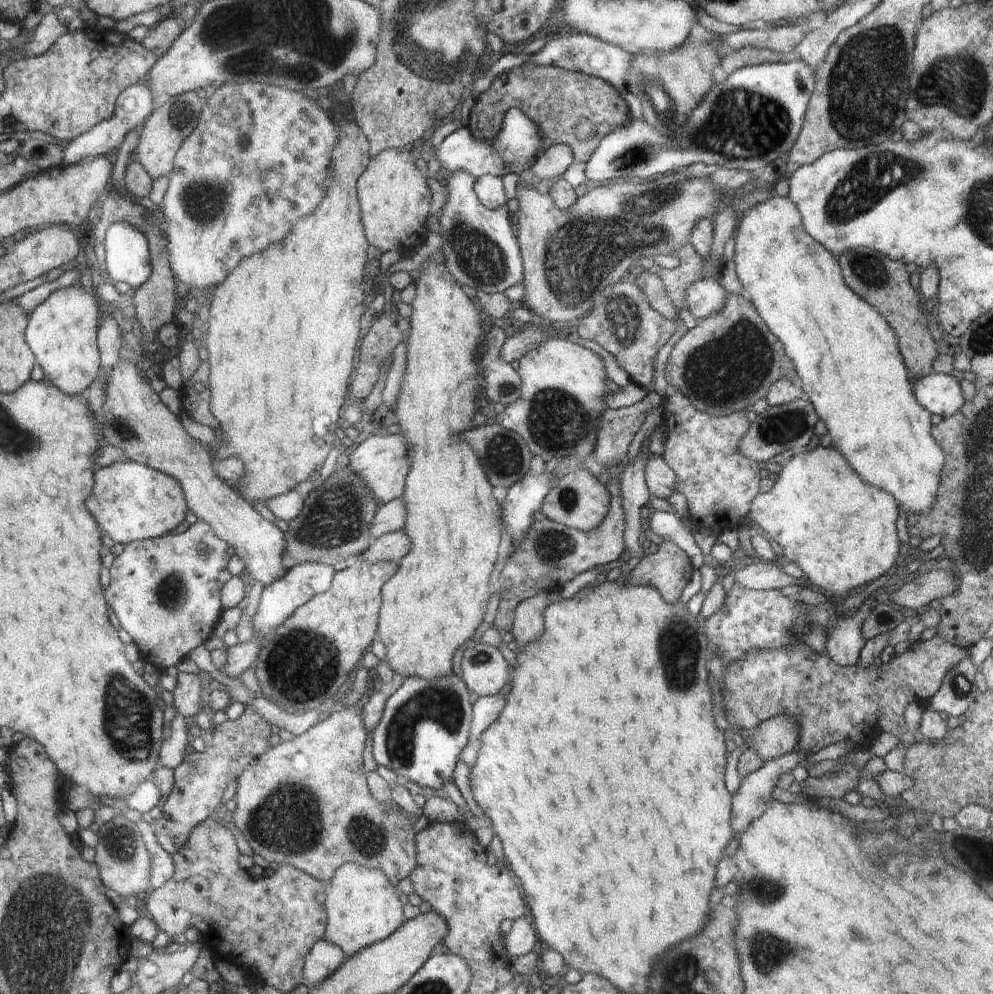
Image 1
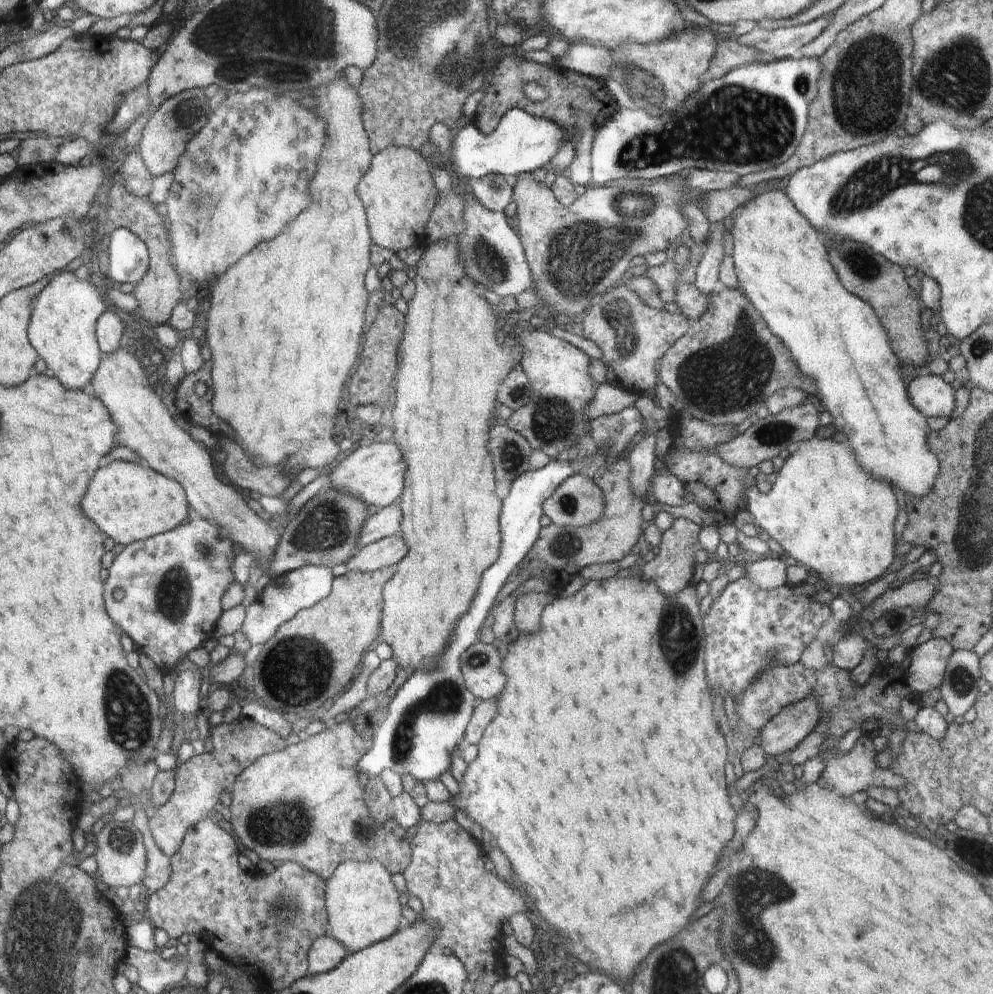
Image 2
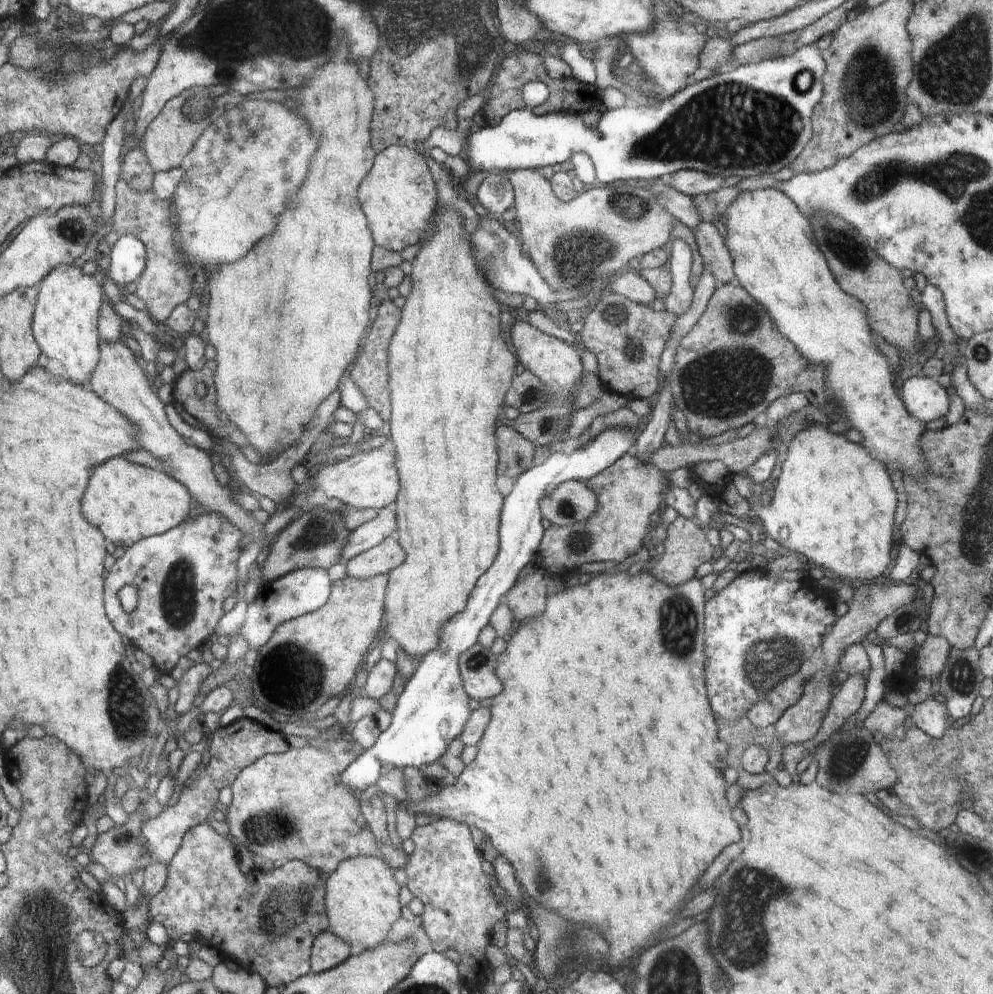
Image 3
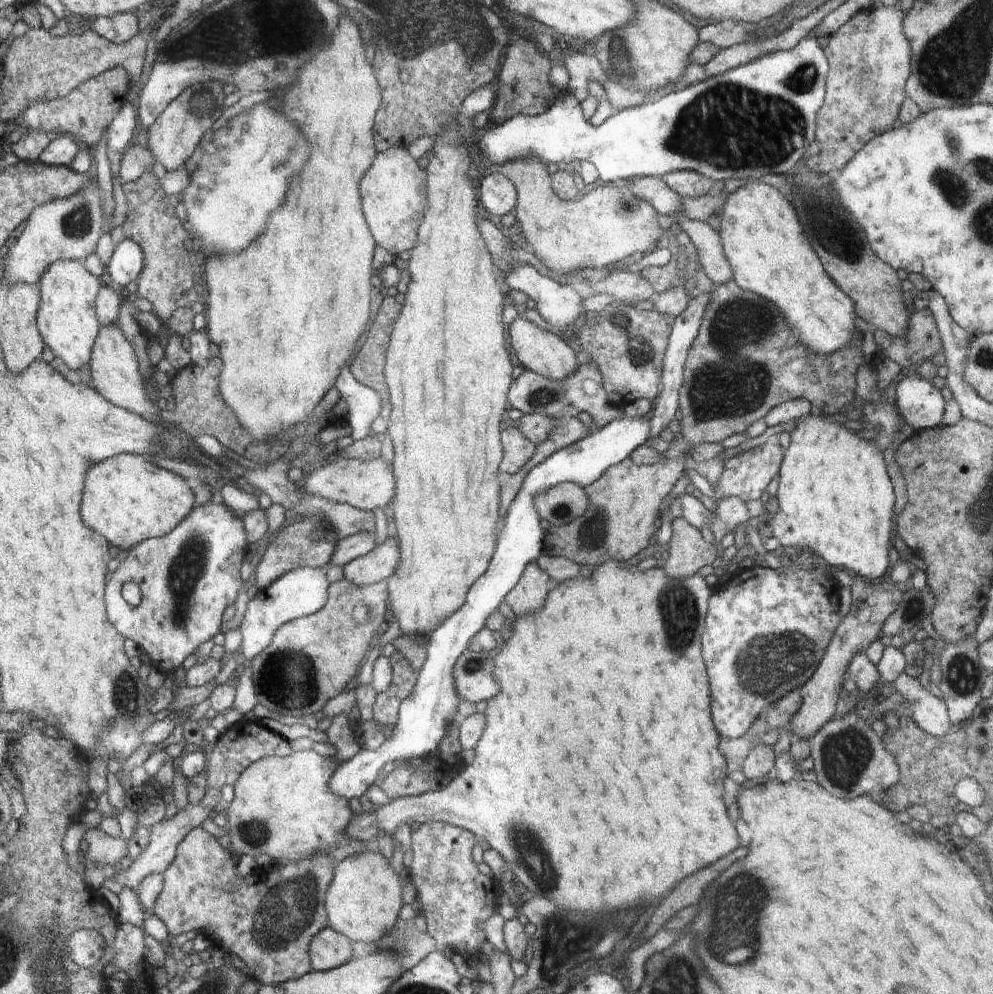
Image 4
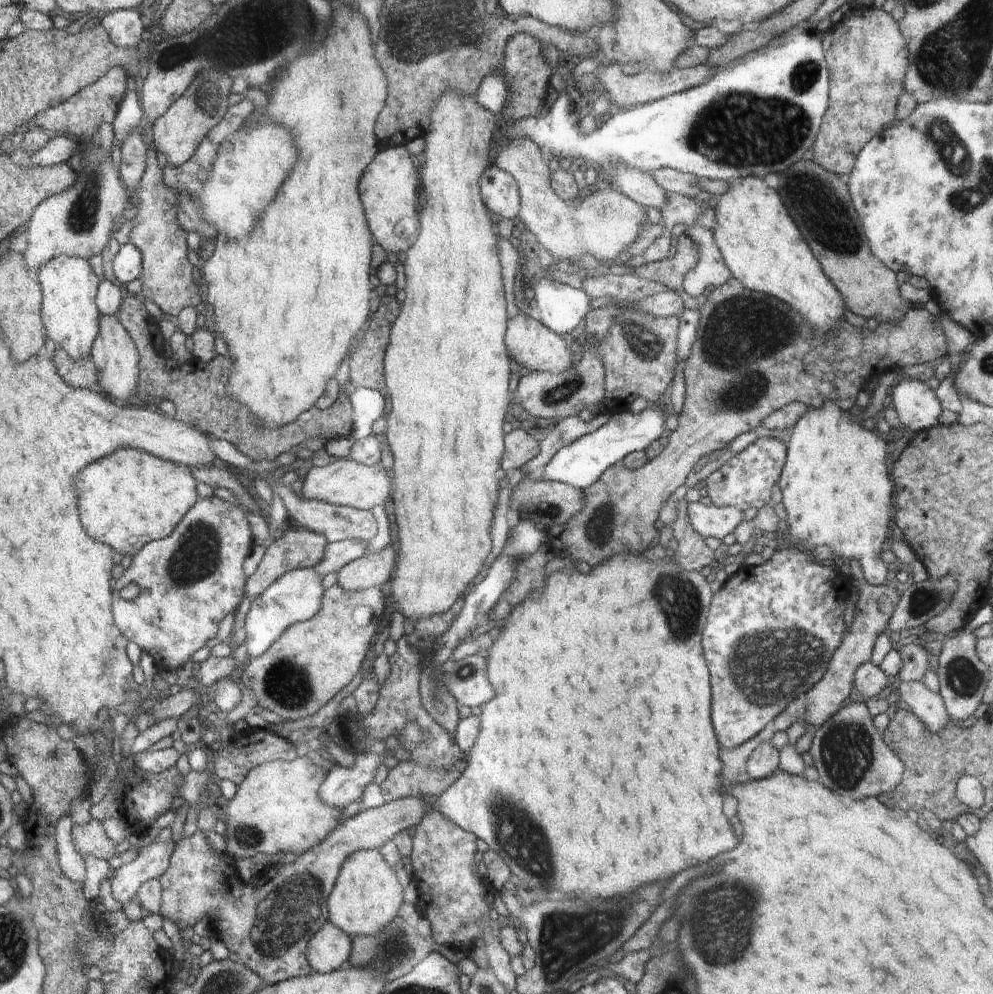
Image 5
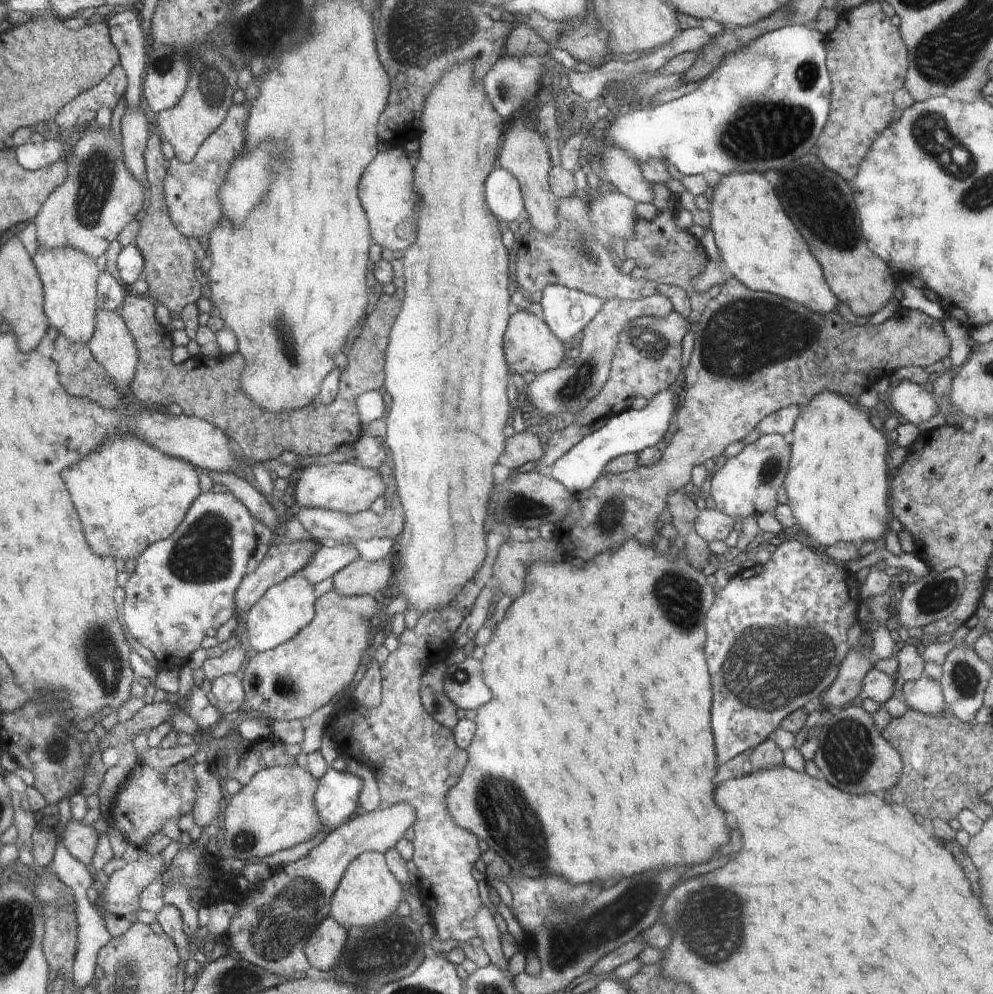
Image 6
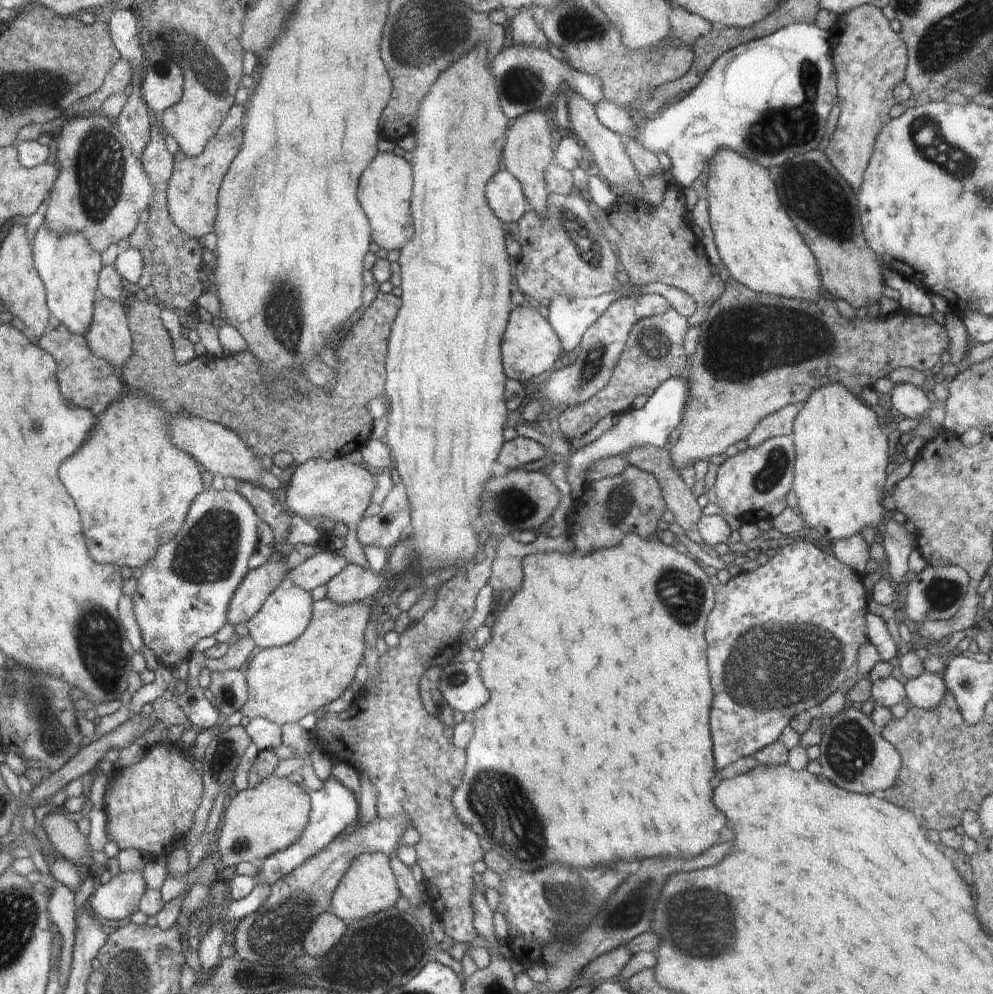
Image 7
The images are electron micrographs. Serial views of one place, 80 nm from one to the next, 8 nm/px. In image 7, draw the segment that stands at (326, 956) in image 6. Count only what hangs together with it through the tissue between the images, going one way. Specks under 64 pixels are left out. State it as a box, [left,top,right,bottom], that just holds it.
[304,912,347,958]

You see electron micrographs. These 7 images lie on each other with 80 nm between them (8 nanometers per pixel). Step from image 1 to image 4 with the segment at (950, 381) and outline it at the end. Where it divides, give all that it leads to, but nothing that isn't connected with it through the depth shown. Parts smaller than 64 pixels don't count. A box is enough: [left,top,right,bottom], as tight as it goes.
[896,376,946,432]

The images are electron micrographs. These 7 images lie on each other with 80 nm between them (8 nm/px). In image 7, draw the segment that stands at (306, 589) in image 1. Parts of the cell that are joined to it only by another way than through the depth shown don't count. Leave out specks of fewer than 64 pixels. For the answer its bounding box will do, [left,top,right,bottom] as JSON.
[246,577,313,649]

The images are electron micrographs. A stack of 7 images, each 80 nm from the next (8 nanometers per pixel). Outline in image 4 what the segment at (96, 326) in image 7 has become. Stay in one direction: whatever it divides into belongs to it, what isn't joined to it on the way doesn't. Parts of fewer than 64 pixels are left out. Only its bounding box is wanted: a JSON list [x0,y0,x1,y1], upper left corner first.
[90,325,164,426]

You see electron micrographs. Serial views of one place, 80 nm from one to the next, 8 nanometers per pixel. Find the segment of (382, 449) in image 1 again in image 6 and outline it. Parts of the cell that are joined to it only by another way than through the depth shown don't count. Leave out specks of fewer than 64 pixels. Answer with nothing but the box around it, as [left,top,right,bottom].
[288,460,384,514]

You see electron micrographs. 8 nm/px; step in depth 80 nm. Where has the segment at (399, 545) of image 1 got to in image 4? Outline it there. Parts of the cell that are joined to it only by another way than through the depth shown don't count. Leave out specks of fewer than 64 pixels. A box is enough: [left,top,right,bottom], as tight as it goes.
[344,533,400,585]

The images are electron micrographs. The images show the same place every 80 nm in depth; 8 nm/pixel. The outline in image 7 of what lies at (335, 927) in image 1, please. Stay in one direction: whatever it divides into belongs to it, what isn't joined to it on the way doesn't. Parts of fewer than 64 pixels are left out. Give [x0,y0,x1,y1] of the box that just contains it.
[332,852,400,922]

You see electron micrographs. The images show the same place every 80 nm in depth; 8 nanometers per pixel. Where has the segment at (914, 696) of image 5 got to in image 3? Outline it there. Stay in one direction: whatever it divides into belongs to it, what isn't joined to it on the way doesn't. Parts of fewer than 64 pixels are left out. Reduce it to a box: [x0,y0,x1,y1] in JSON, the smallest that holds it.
[909,698,948,739]

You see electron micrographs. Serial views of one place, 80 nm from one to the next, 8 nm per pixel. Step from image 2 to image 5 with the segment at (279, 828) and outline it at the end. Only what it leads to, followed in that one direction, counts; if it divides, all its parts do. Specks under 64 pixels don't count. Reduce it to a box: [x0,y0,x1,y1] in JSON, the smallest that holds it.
[221,755,342,861]

